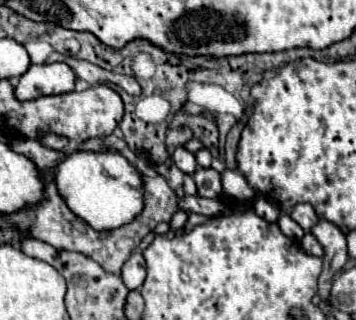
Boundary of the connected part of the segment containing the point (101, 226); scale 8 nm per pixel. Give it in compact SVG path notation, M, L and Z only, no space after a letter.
M73 152L55 168L55 184L67 206L95 230L113 230L143 210L141 172L119 152Z

